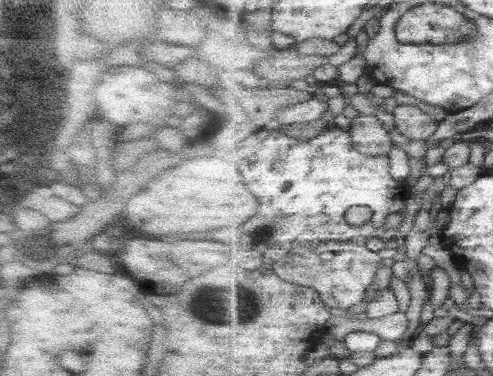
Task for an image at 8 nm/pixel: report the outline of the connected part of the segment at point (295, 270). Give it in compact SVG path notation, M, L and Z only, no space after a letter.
M353 241L323 242L321 245L319 247L291 251L279 262L272 263L271 267L281 278L304 287L314 288L317 292L322 293L323 300L326 301L327 306L349 311L355 305L363 303L363 299L367 299L367 291L373 286L379 274L379 269L383 267L383 258L376 251L370 250L367 244L358 245Z

